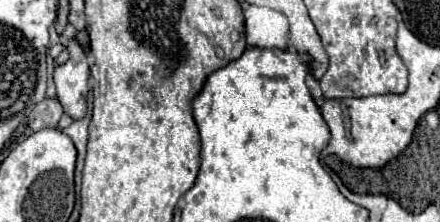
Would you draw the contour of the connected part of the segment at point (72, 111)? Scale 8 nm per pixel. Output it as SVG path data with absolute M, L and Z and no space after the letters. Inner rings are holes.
M76 41L68 45L68 51L70 51L70 59L54 69L54 83L64 113L68 113L72 119L82 119L88 107L86 95L90 91L88 87L90 69L86 63L86 53Z

